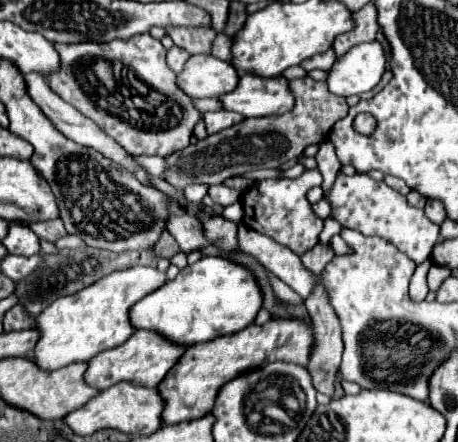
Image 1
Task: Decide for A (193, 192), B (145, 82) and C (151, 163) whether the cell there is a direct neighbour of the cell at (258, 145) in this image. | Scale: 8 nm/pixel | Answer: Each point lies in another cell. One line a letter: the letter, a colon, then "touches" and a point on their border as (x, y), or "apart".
A: touches (196, 183)
B: touches (176, 150)
C: touches (165, 166)

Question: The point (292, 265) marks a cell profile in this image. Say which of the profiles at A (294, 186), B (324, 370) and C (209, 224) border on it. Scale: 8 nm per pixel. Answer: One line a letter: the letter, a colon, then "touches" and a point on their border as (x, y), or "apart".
A: touches (271, 238)
B: touches (311, 290)
C: touches (236, 237)

